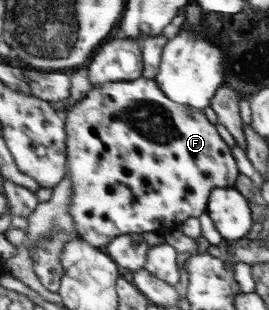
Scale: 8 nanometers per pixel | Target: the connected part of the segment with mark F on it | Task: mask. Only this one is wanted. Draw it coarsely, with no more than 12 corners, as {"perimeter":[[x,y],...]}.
{"perimeter":[[153,79],[62,114],[76,237],[207,211],[237,178],[203,112]]}

